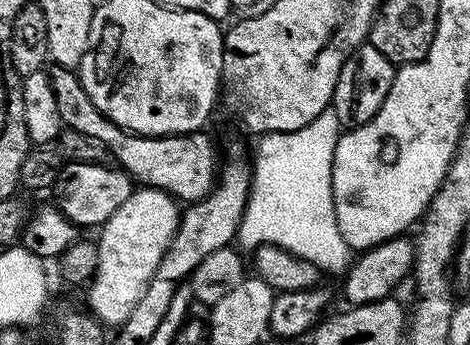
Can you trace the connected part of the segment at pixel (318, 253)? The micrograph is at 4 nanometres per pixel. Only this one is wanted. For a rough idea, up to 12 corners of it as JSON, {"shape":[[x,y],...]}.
{"shape":[[328,110],[268,132],[240,249],[272,244],[346,273]]}

